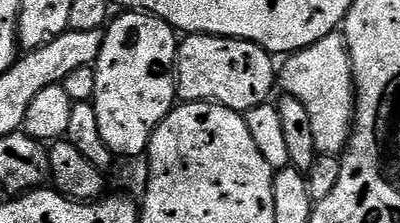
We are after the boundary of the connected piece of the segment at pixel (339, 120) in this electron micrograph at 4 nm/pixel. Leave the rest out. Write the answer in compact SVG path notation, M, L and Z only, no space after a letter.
M336 32L317 40L309 48L290 55L281 66L281 90L284 95L301 100L309 108L313 144L319 154L338 155L351 136L355 113L355 80L351 76L351 57L347 41Z

